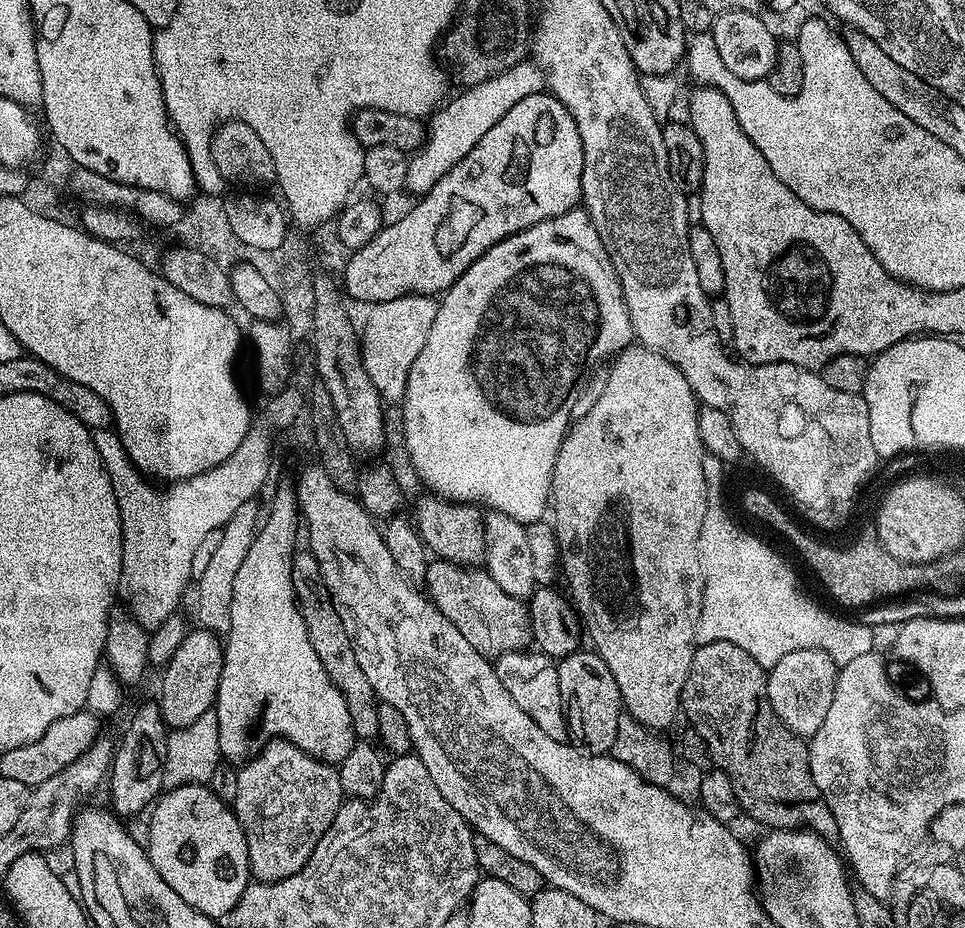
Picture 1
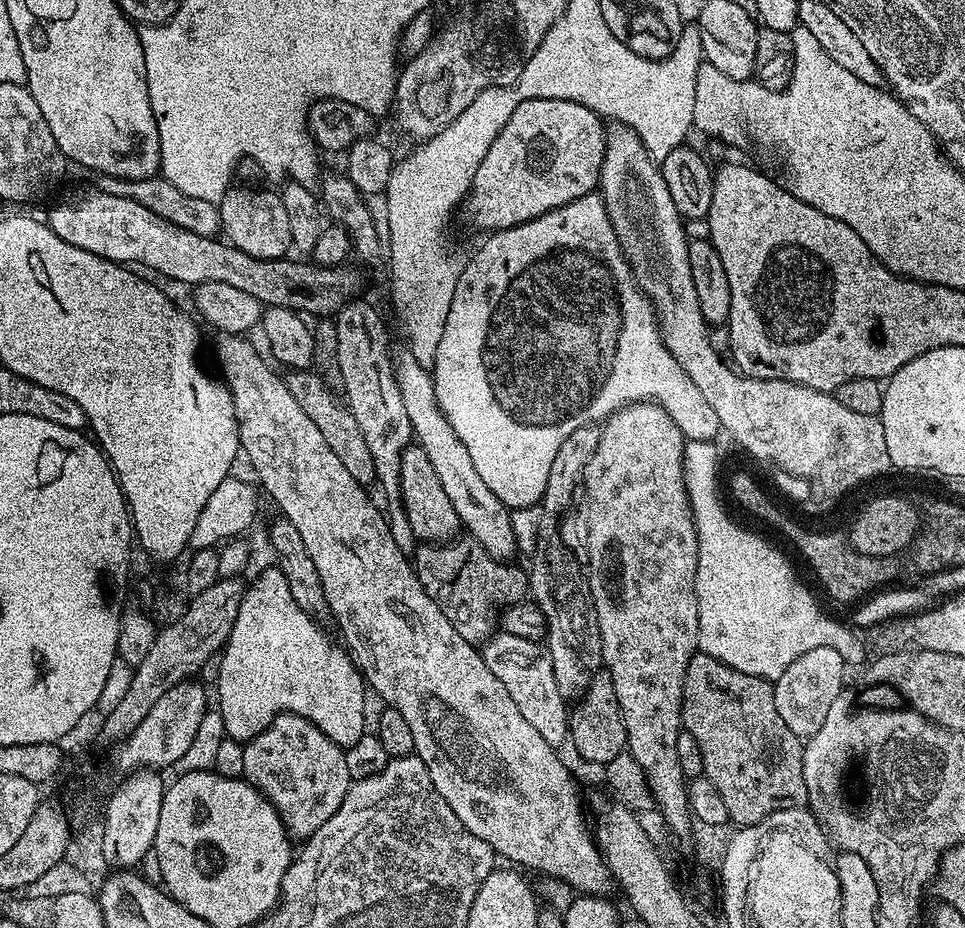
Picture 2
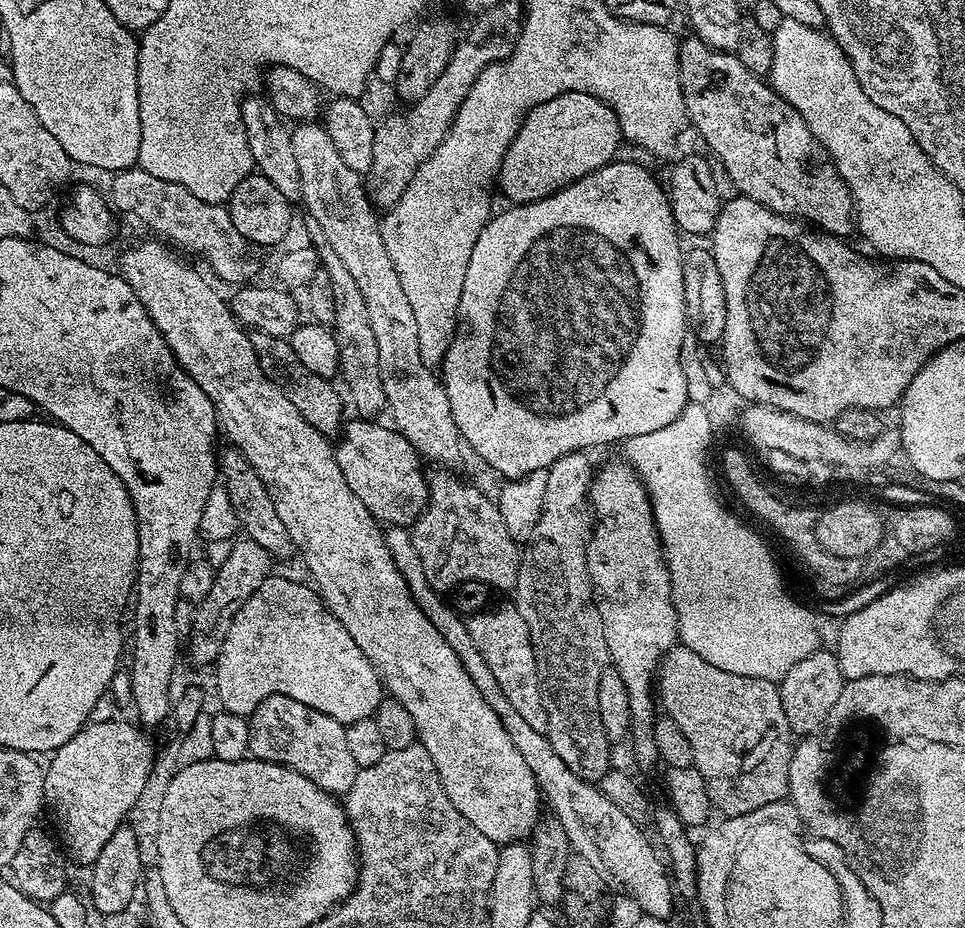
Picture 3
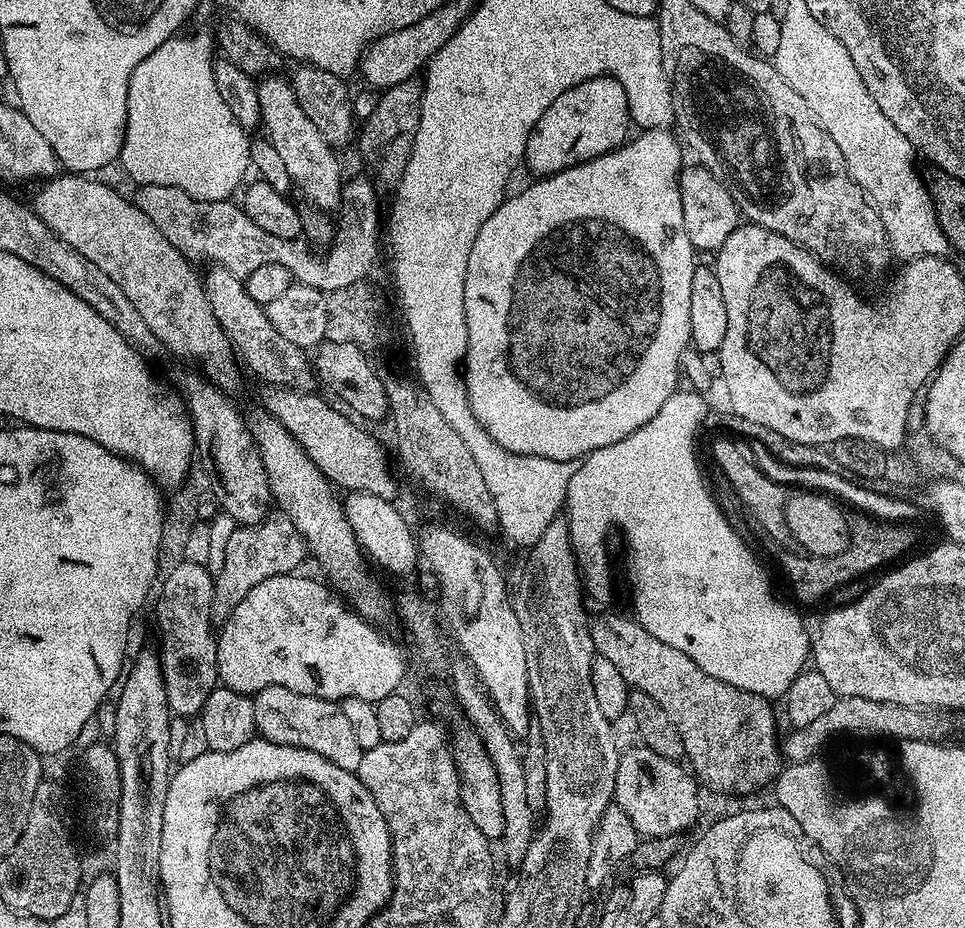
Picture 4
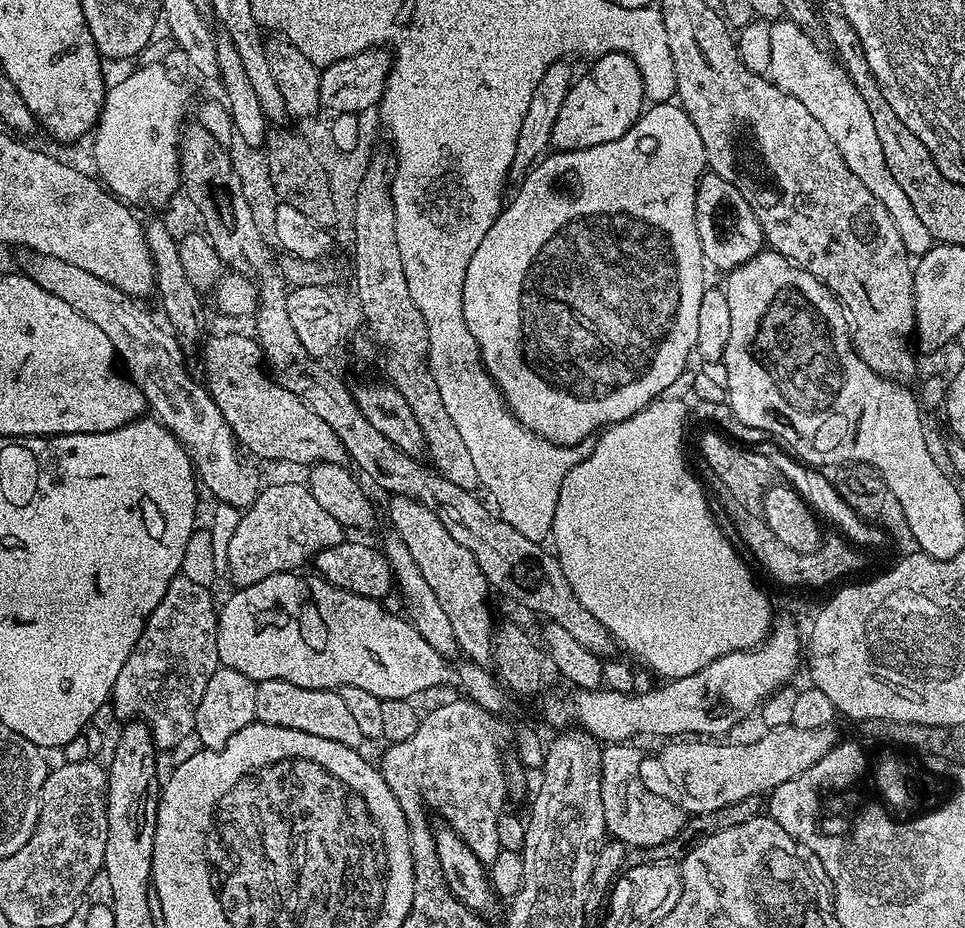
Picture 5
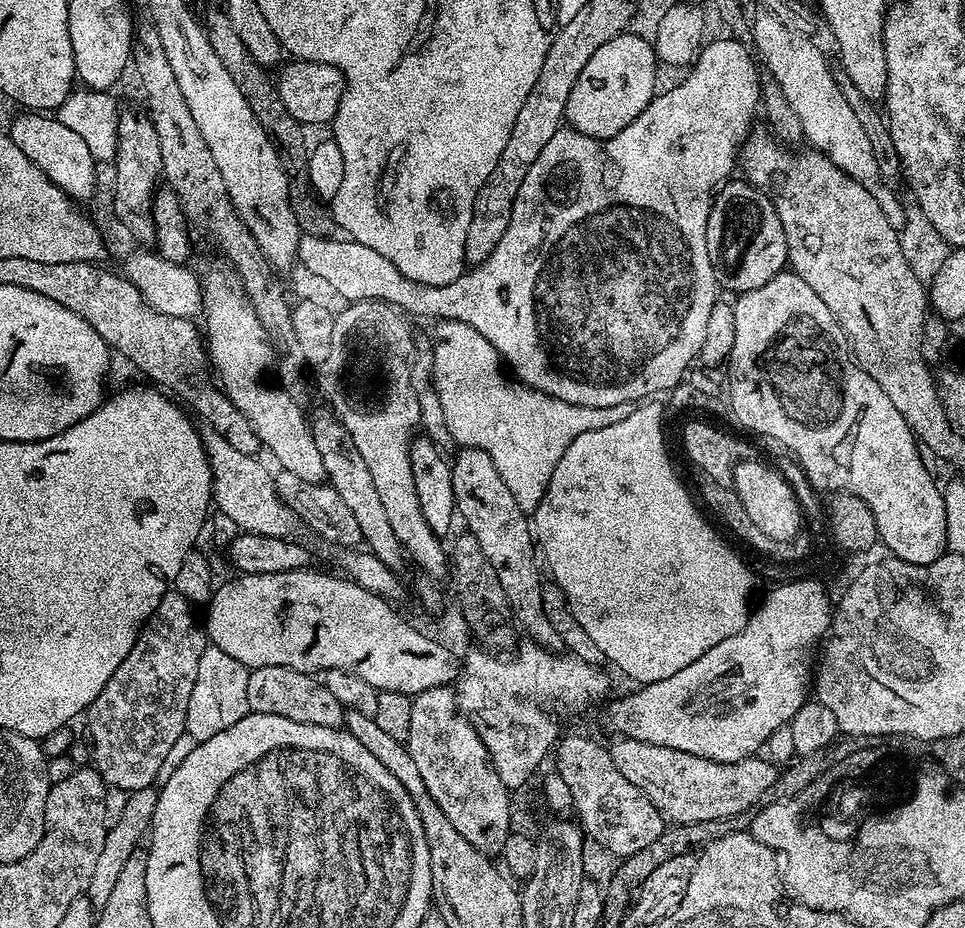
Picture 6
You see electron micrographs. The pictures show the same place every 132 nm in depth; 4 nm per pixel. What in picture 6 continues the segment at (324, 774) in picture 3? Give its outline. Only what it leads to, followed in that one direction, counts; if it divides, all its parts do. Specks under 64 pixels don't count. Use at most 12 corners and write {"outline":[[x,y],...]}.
{"outline":[[290,666],[248,673],[249,712],[338,728],[323,679]]}

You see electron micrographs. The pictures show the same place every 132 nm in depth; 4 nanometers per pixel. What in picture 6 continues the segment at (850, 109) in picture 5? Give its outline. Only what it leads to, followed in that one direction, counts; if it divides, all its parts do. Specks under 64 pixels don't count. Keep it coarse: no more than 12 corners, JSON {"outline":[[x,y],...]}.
{"outline":[[760,14],[754,52],[804,140],[854,178],[900,230],[857,115],[815,39]]}

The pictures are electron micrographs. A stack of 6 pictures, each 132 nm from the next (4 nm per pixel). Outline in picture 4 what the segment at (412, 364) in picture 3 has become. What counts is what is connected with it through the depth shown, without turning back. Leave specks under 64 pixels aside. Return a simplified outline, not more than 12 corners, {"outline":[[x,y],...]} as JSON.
{"outline":[[291,83],[256,85],[266,139],[307,203],[339,209],[337,149]]}

